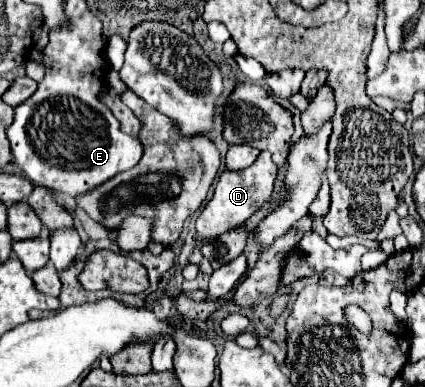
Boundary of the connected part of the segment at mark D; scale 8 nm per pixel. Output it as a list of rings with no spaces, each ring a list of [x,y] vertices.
[[[267,150],[261,152],[259,158],[255,160],[255,164],[251,164],[245,170],[237,170],[237,172],[225,170],[217,180],[211,202],[205,206],[205,210],[197,218],[197,232],[203,238],[215,238],[215,236],[229,232],[231,228],[245,224],[261,208],[261,204],[265,204],[269,200],[269,196],[273,192],[275,176],[277,176],[277,166],[273,164],[271,154]]]

